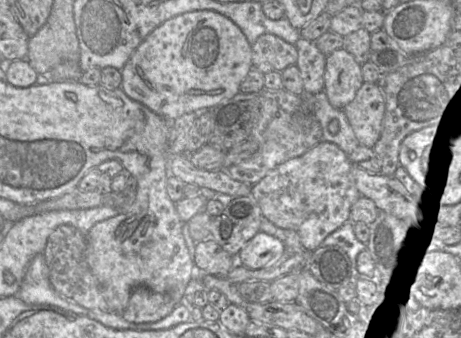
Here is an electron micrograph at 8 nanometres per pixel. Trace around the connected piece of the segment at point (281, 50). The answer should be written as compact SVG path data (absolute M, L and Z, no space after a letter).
M263 34L251 45L252 68L266 74L281 72L295 65L298 59L296 46L273 34Z

